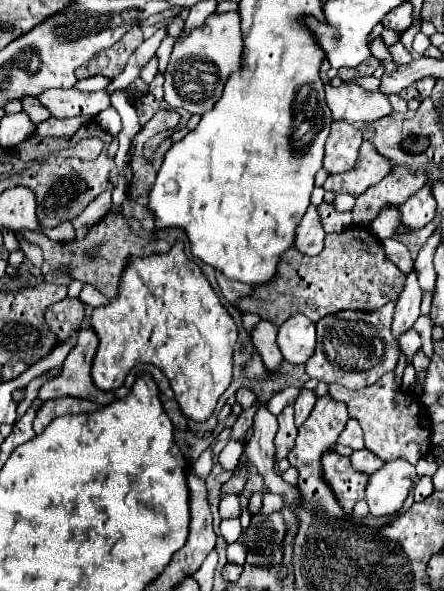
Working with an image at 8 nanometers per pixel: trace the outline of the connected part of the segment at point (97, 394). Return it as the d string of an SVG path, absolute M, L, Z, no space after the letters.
M92 328L80 330L78 344L68 354L60 374L44 382L44 386L38 390L38 398L44 402L60 396L74 396L74 398L94 400L100 406L114 402L116 398L112 392L102 392L92 382L90 368L92 368L96 348L98 348L98 338L94 330Z

